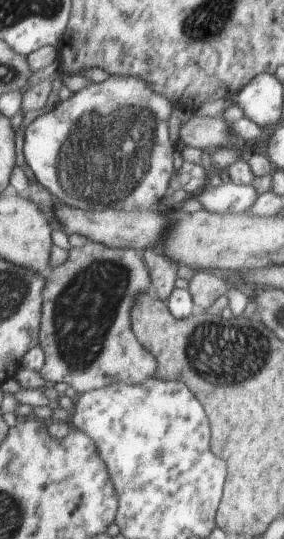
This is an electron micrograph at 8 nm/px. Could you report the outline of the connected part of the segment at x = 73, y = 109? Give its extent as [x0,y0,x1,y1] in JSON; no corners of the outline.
[22,76,176,210]

